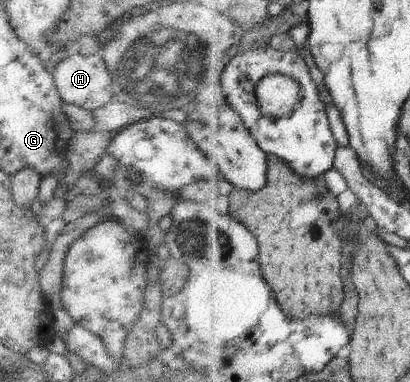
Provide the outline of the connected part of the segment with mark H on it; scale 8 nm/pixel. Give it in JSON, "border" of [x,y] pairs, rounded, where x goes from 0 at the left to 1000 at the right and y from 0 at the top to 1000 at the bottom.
{"border":[[[173,136],[161,154],[141,162],[127,191],[129,212],[154,267],[180,272],[224,293],[276,259],[268,228],[276,215],[259,178],[259,165],[241,139],[215,147]]]}

